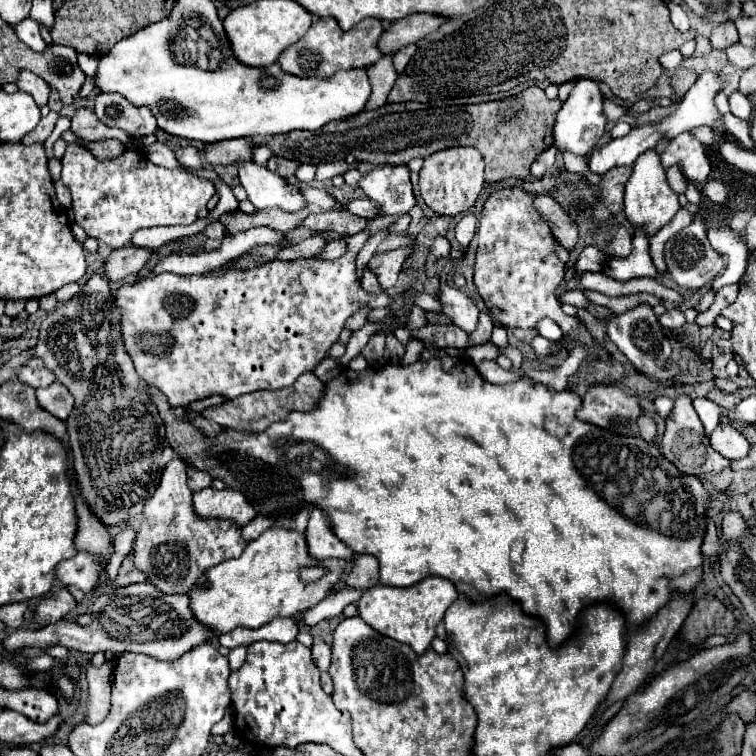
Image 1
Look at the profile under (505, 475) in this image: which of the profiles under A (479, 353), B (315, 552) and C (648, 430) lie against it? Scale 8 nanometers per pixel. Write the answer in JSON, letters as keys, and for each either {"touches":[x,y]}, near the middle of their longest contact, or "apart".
{"A":{"touches":[470,360]},"B":{"touches":[333,532]},"C":{"touches":[645,440]}}

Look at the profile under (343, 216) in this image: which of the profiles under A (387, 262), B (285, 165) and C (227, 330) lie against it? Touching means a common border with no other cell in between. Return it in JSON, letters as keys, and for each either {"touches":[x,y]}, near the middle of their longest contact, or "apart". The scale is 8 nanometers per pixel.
{"A":"apart","B":"apart","C":{"touches":[357,233]}}

